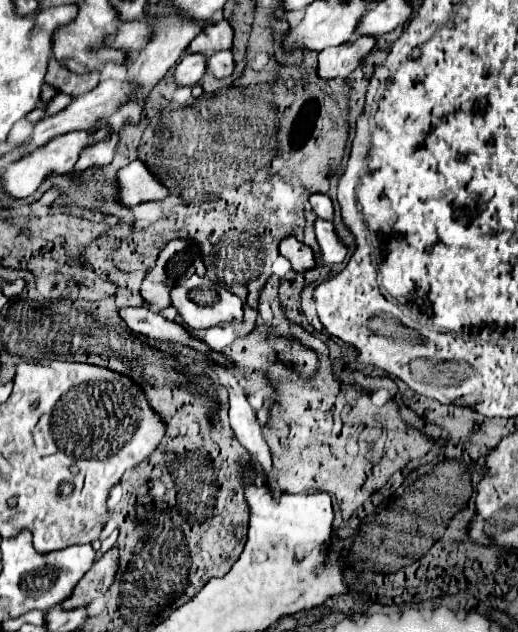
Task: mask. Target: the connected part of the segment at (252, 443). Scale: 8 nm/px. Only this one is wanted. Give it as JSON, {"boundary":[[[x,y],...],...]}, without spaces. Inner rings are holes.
{"boundary":[[[217,368],[217,370],[219,370],[217,384],[225,386],[229,390],[229,422],[231,422],[231,428],[233,428],[237,440],[243,442],[241,446],[245,446],[255,456],[255,462],[259,464],[259,468],[263,470],[263,476],[267,478],[269,486],[273,488],[275,474],[273,474],[273,464],[271,464],[271,450],[261,436],[261,426],[257,422],[253,408],[249,406],[249,402],[245,398],[245,390],[241,388],[241,384],[235,378],[225,374],[221,368]]]}

